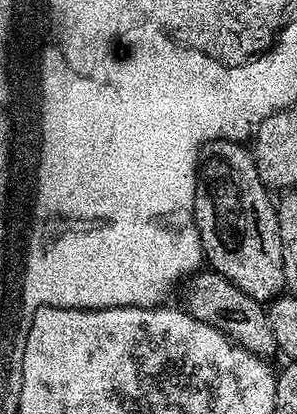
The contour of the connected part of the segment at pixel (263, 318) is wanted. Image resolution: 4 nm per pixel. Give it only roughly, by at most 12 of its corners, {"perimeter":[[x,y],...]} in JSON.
{"perimeter":[[213,271],[184,305],[255,355],[278,353],[268,309]]}

